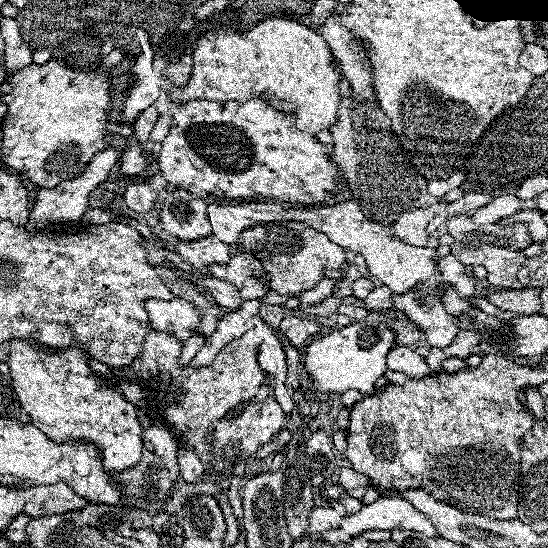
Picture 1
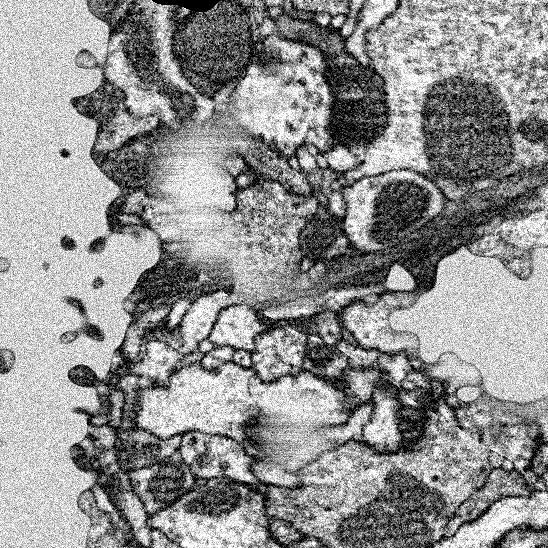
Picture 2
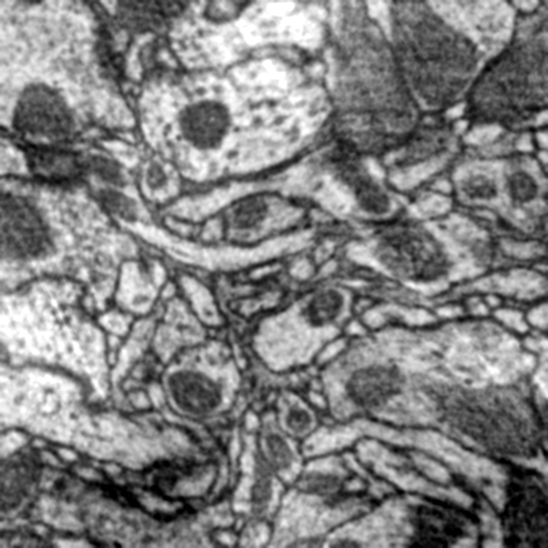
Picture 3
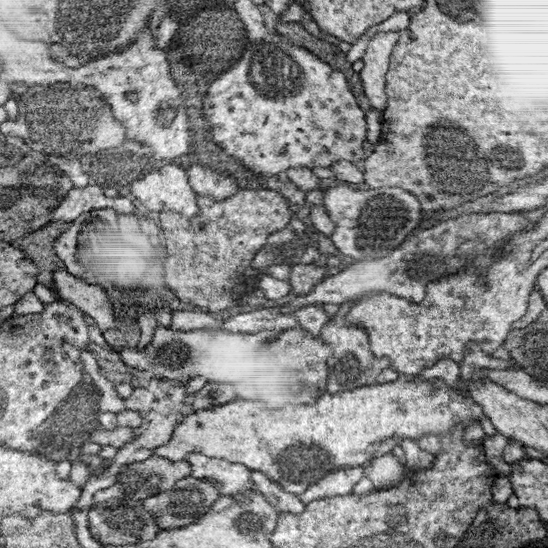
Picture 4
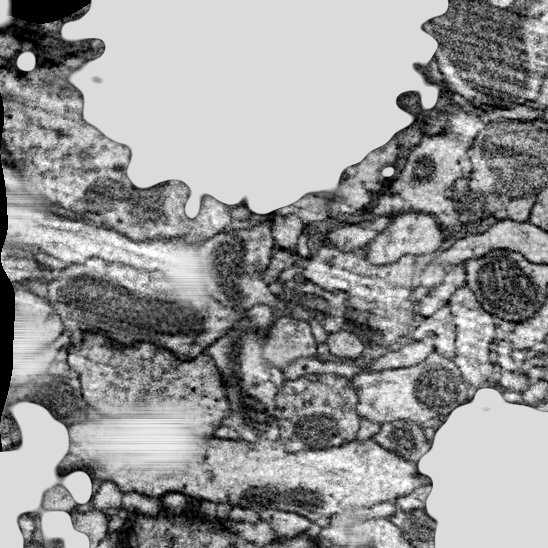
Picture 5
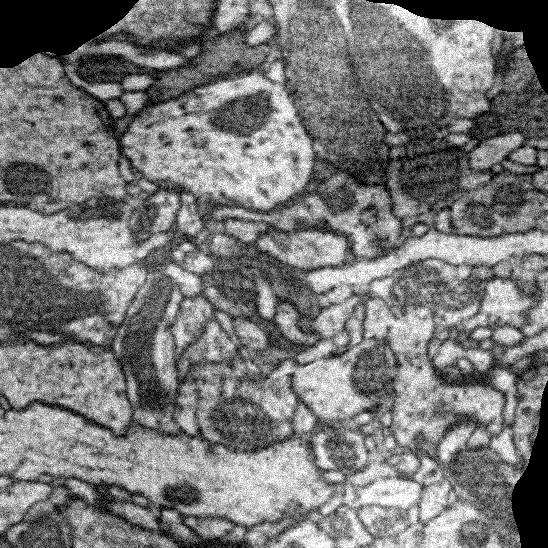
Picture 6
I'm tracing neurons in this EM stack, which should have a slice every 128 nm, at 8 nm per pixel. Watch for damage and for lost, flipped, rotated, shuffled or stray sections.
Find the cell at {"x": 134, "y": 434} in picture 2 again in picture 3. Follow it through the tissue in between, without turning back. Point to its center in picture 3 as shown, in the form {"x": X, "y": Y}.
{"x": 324, "y": 476}

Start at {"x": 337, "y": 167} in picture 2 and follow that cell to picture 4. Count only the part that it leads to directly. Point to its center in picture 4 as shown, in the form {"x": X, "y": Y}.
{"x": 348, "y": 174}

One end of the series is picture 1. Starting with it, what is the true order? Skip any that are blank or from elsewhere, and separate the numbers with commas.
1, 3, 6, 5, 4, 2

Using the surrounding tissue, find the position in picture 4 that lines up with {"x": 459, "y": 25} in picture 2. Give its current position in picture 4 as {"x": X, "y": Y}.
{"x": 443, "y": 59}

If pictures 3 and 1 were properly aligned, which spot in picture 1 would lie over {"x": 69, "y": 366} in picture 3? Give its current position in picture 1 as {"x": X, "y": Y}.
{"x": 96, "y": 426}

